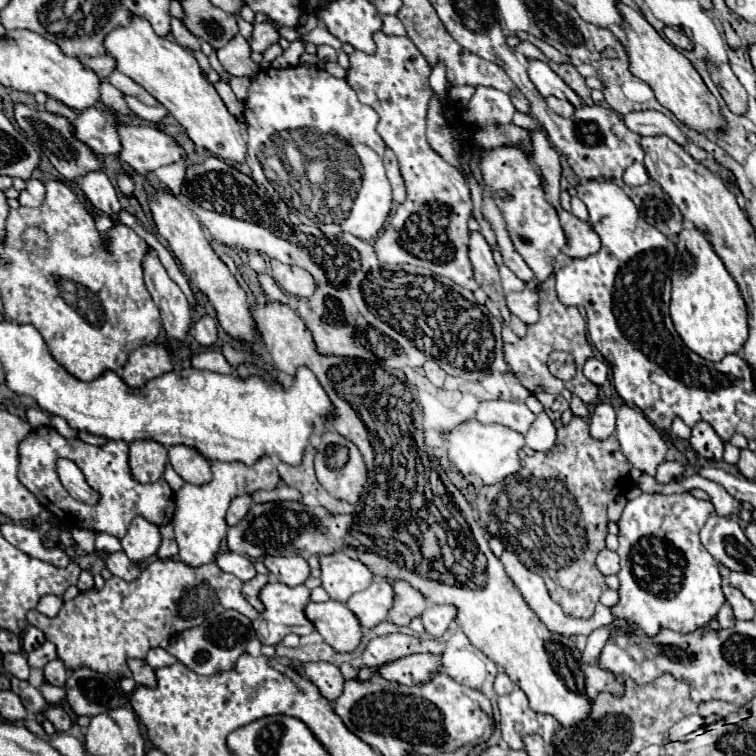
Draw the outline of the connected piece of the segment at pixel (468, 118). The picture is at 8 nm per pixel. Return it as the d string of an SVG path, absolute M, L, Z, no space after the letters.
M476 87L470 103L462 113L462 119L476 127L486 127L494 123L506 125L512 121L514 111L516 107L512 107L512 101L502 91L492 87Z

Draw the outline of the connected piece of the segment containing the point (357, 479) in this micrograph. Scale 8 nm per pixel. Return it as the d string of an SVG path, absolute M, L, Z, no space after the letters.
M326 433L324 441L344 445L348 449L348 461L342 469L328 469L324 451L316 453L314 465L316 465L316 477L320 485L336 499L348 501L350 505L356 505L360 499L360 493L366 483L366 465L364 459L354 443L350 443L344 437L338 437L336 433Z

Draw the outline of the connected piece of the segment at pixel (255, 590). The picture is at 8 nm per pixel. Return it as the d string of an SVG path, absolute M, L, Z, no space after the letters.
M256 575L254 579L246 581L244 587L242 587L244 599L248 599L248 603L250 603L256 611L260 611L260 613L264 611L264 605L262 605L262 601L258 599L258 593L260 593L260 589L262 589L266 583L268 583L268 577L266 577L266 575Z

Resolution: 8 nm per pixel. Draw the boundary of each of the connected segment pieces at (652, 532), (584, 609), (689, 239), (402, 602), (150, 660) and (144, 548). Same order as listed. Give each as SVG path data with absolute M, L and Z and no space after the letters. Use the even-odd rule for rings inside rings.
M642 493L640 497L626 503L622 511L620 527L620 601L612 607L614 617L624 617L634 623L646 635L658 635L660 629L672 629L678 633L692 633L700 627L708 627L708 623L716 617L718 609L724 605L722 593L722 577L718 573L720 563L704 549L700 543L700 529L714 511L710 501L700 501L690 493L680 495L664 495L664 493Z
M574 417L568 425L558 427L558 443L548 455L546 451L534 453L532 457L524 459L524 467L516 475L508 475L496 485L482 487L478 491L476 511L488 533L500 537L508 551L518 553L518 559L524 563L524 567L548 583L552 599L564 609L566 615L590 619L602 591L606 589L604 575L600 575L594 563L596 555L604 549L604 539L608 535L606 507L616 499L616 495L626 493L626 489L632 485L632 465L622 455L616 437L610 435L604 441L596 441L588 435L588 423L580 417Z
M684 229L678 235L678 253L672 267L672 323L688 349L708 361L722 361L728 353L738 353L748 337L746 303L724 261L716 255L700 229Z
M394 581L394 595L394 605L388 617L394 625L408 625L428 607L428 599L406 581Z
M160 647L148 651L148 655L146 655L146 663L148 663L152 669L168 667L168 665L174 665L176 661L178 661L178 659L176 659L174 655L170 655L166 649L160 649Z
M134 517L126 537L122 539L122 547L124 553L128 555L128 559L136 565L144 563L148 557L152 557L158 547L160 547L160 529L158 525L150 523L144 517Z

